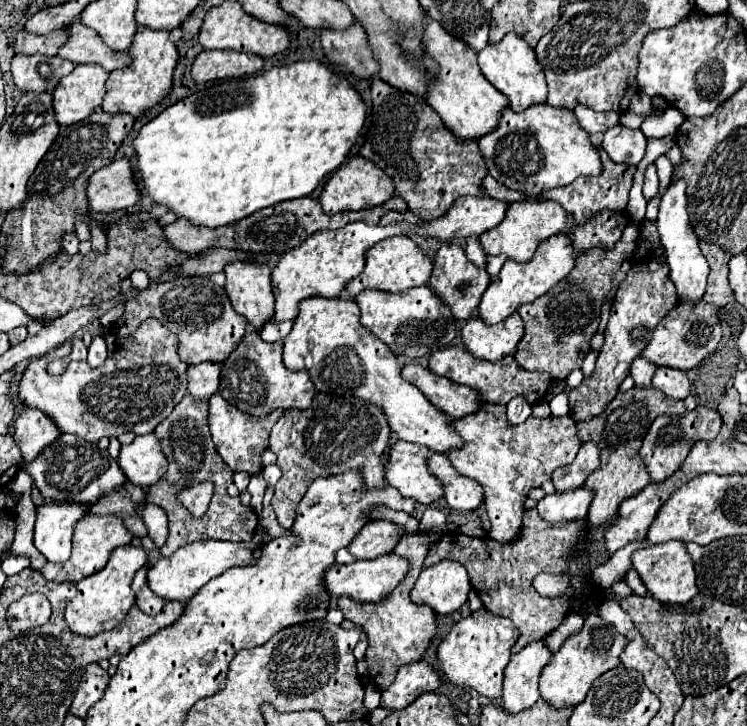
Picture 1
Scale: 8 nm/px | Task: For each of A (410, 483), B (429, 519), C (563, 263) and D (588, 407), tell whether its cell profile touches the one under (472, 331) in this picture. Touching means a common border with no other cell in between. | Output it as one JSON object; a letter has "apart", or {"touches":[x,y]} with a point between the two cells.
{"A":"apart","B":"apart","C":{"touches":[493,323]},"D":"apart"}

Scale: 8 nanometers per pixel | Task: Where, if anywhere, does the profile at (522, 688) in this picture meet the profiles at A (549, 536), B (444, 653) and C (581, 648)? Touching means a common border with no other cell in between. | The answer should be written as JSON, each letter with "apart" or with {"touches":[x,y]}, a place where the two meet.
{"A":{"touches":[526,645]},"B":{"touches":[503,676]},"C":{"touches":[539,677]}}

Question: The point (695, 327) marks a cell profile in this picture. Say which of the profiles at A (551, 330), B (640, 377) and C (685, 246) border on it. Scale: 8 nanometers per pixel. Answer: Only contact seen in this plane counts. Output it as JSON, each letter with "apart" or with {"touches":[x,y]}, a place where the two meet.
{"A":"apart","B":{"touches":[649,361]},"C":{"touches":[690,303]}}

